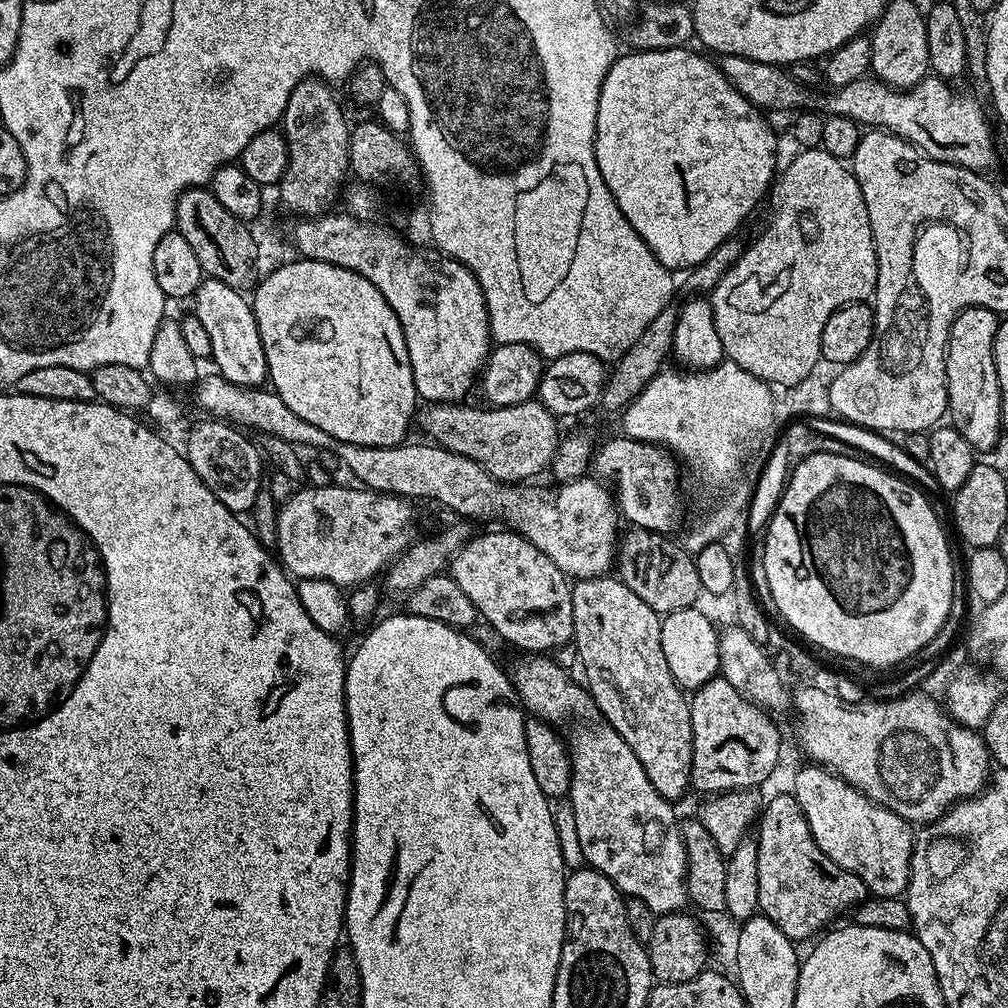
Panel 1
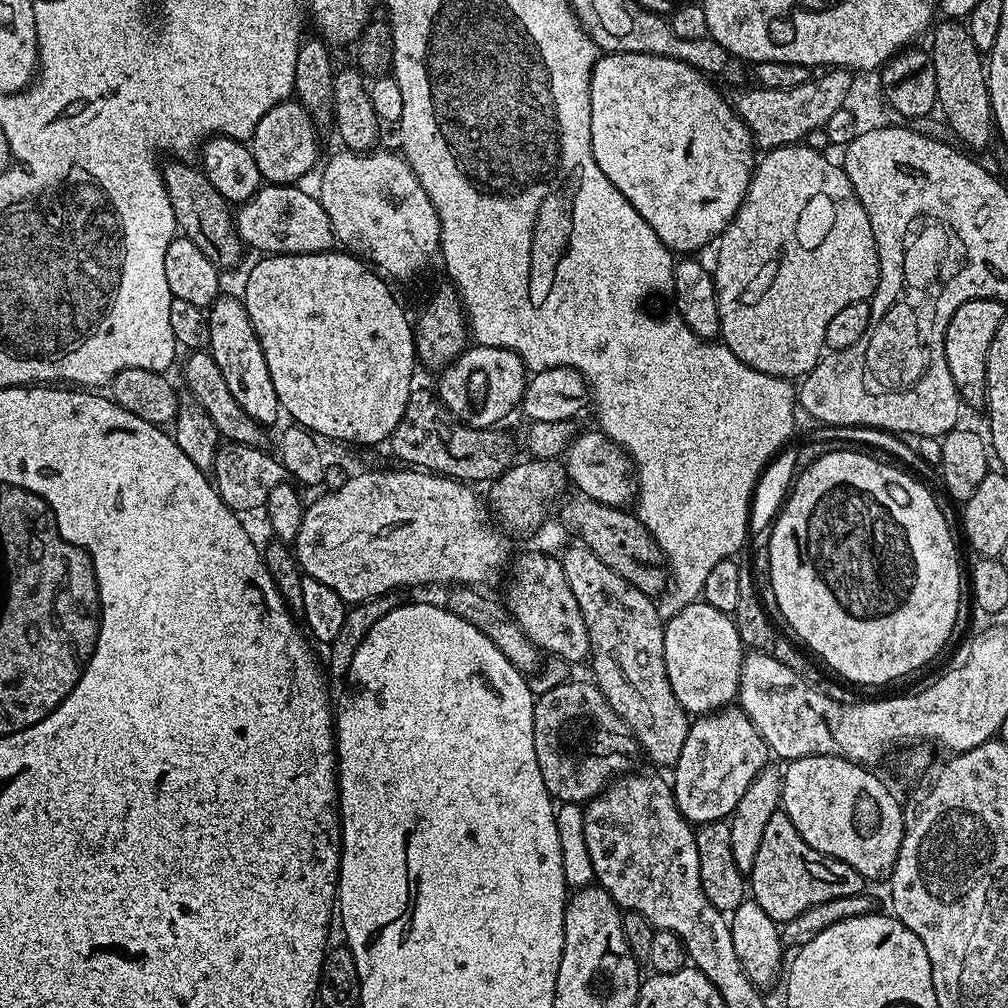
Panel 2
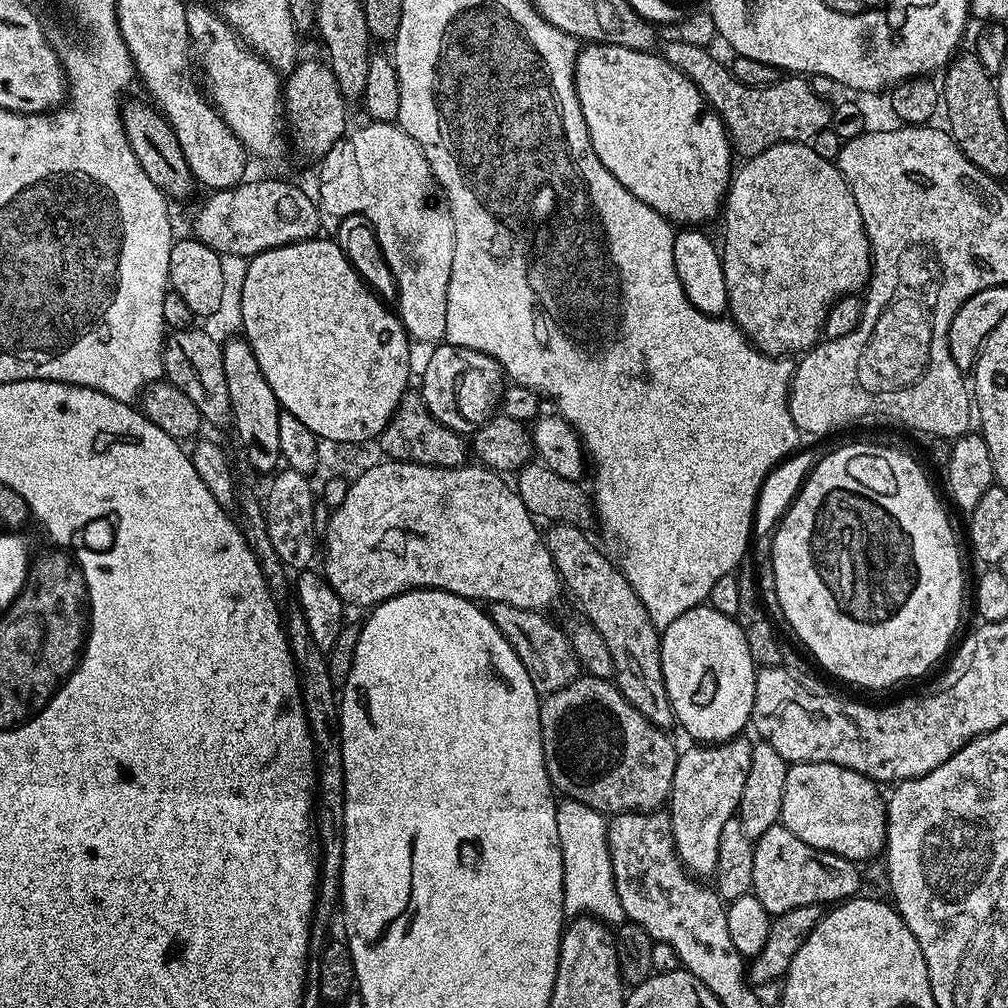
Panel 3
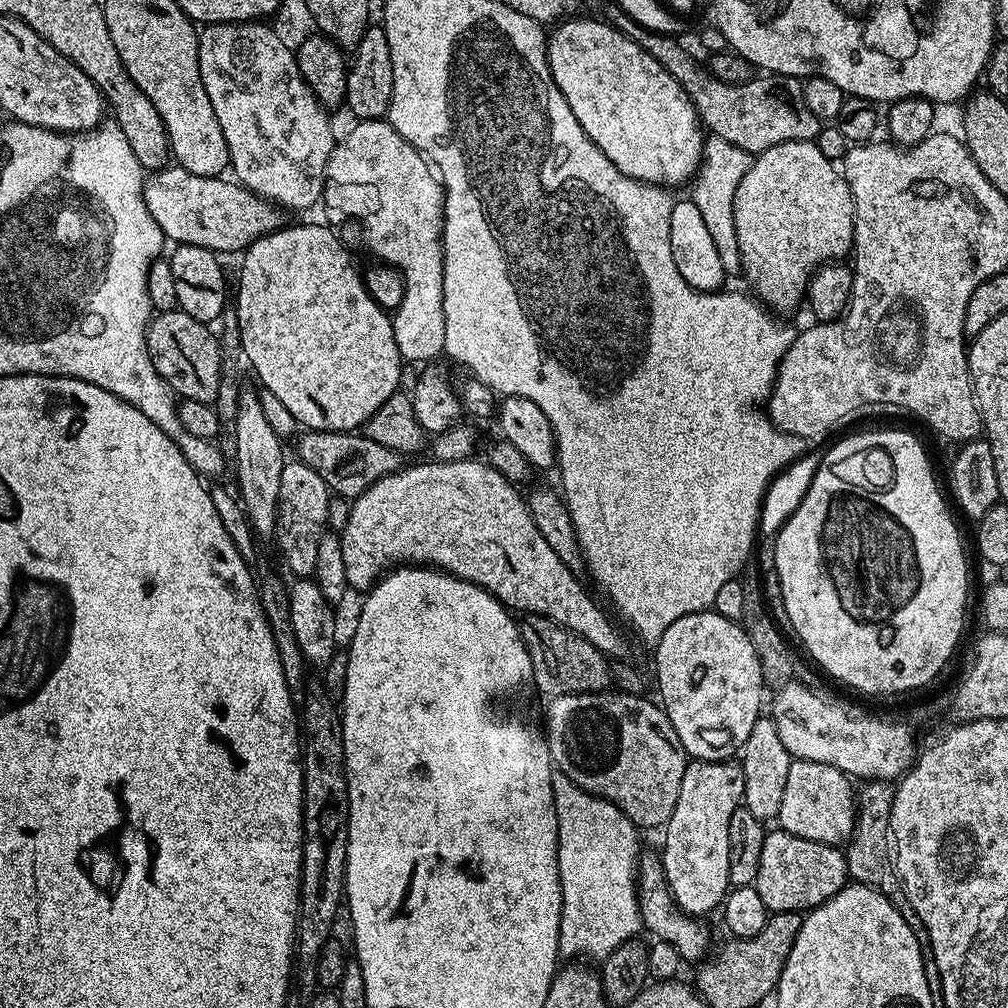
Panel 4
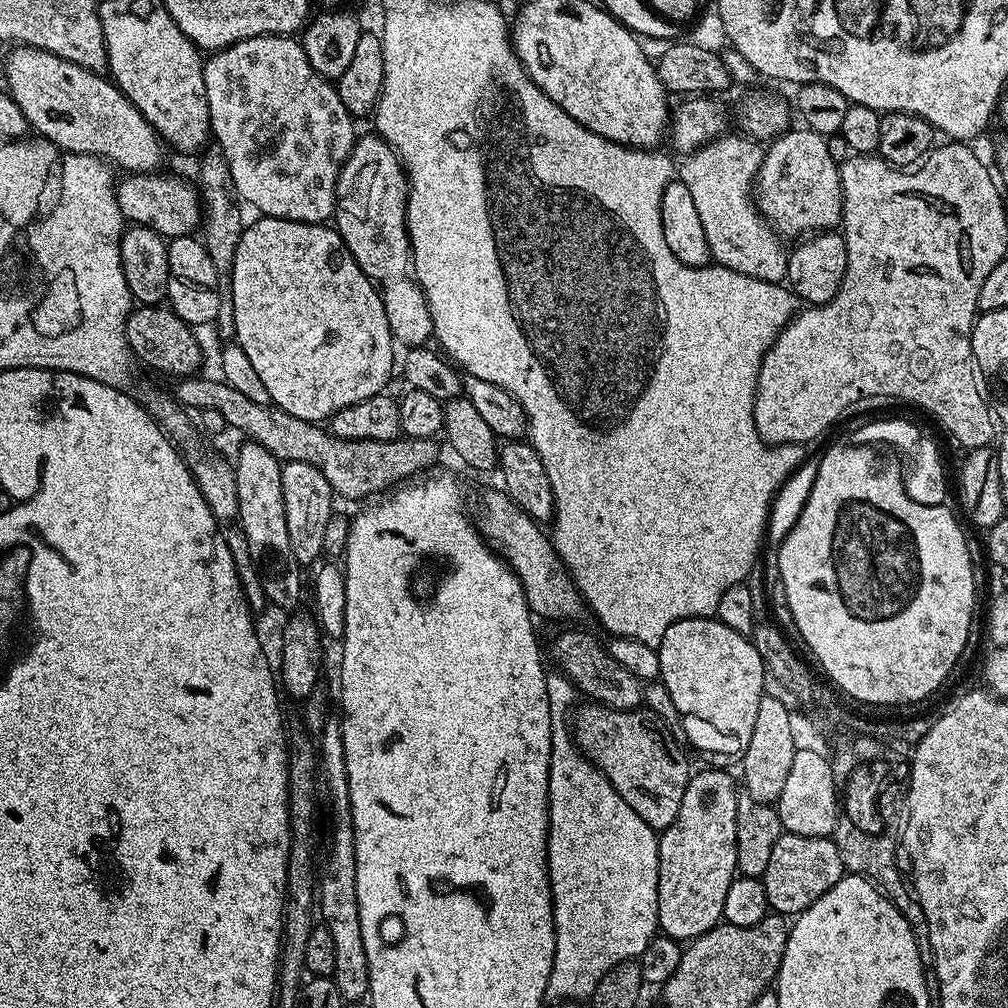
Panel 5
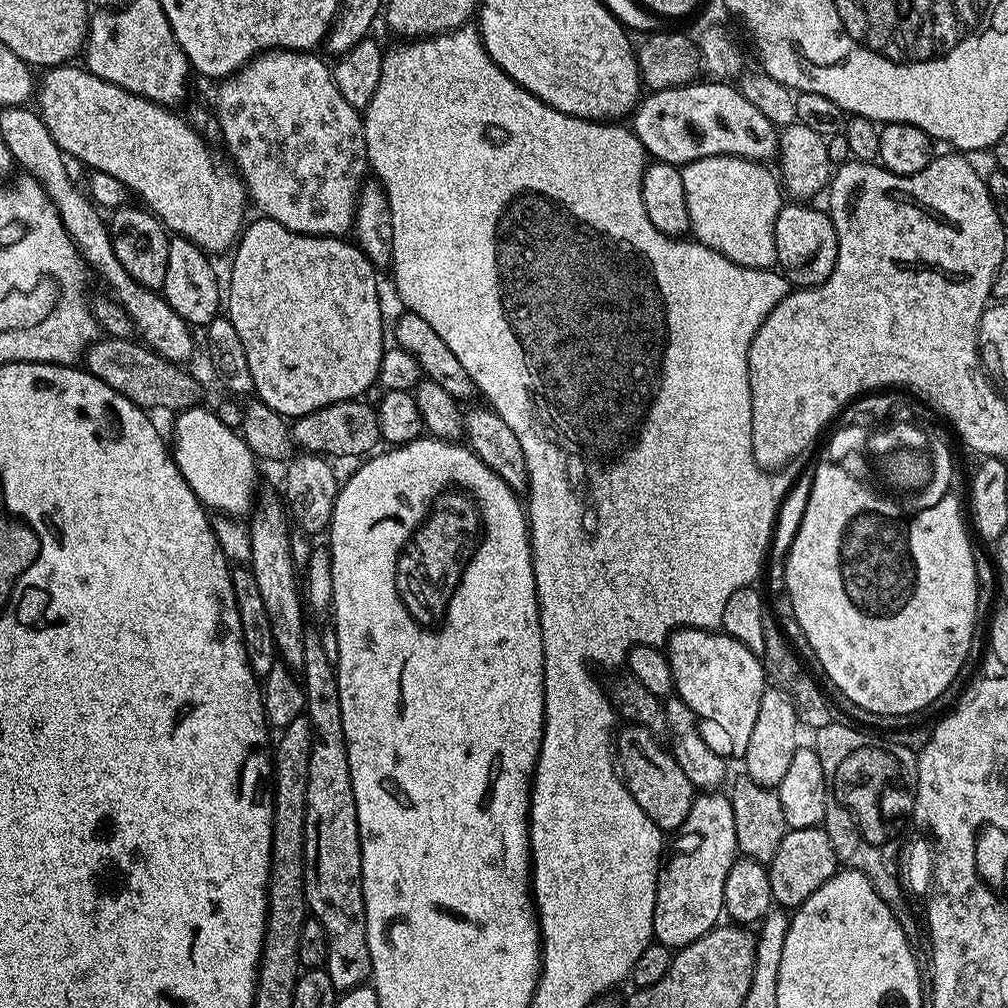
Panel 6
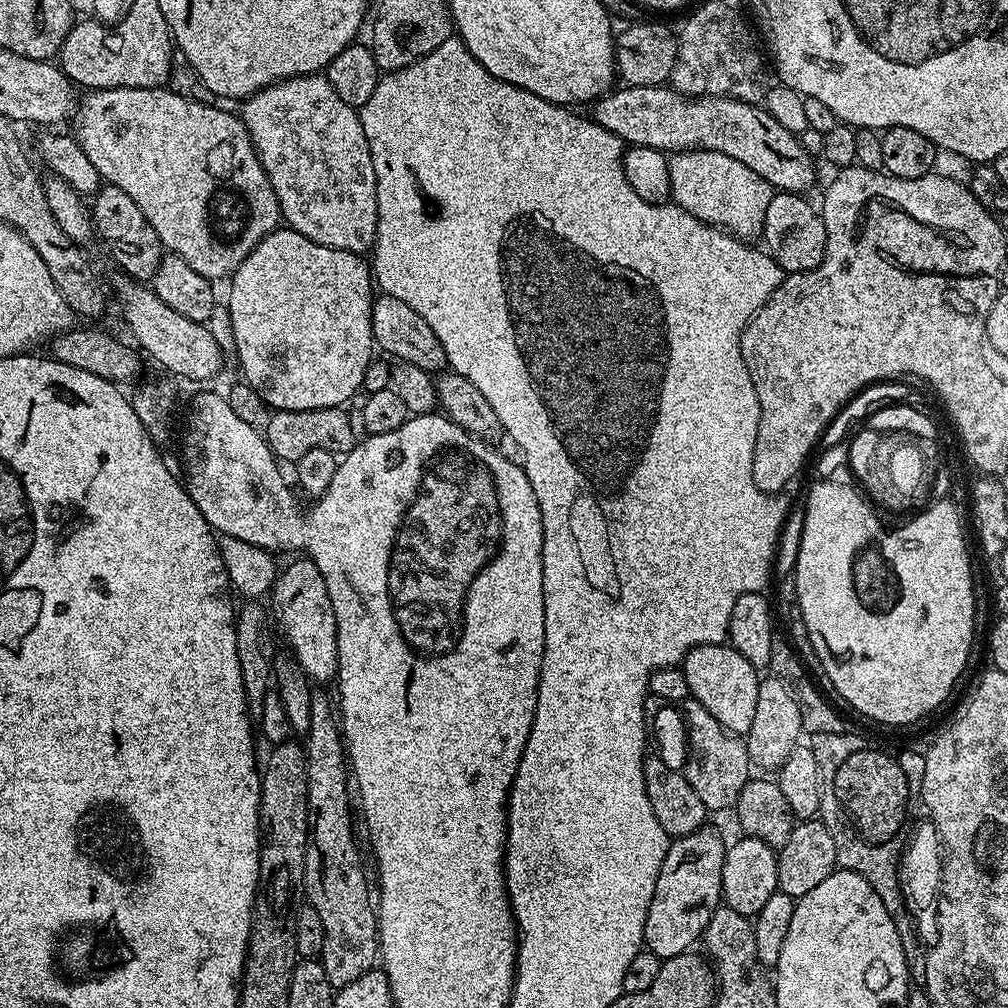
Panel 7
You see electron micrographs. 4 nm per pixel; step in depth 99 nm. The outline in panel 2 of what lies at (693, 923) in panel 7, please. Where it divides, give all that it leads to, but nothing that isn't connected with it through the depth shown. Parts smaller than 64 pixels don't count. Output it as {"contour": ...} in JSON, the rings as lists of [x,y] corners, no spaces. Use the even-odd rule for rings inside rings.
{"contour":[[[738,706],[700,714],[689,723],[682,754],[678,754],[678,762],[671,769],[672,796],[676,799],[678,810],[693,826],[709,824],[715,820],[727,821],[738,806],[738,798],[746,794],[746,786],[750,786],[750,782],[754,782],[758,773],[769,767],[769,764],[768,743],[762,738],[762,734],[758,734],[754,722],[750,722],[750,718]]]}

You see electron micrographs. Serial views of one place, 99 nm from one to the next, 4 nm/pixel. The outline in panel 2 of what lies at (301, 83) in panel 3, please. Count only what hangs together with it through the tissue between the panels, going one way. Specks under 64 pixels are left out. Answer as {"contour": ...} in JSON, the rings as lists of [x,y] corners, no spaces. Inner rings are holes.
{"contour":[[[295,99],[275,104],[258,122],[250,141],[254,162],[258,165],[261,181],[270,184],[301,183],[300,179],[311,170],[320,156],[320,140],[316,137],[316,124],[311,112]]]}

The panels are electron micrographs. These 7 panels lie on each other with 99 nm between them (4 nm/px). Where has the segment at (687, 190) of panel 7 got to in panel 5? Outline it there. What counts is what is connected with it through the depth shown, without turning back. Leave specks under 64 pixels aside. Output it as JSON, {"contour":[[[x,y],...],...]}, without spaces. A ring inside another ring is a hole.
{"contour":[[[722,134],[698,151],[687,155],[684,164],[678,170],[678,178],[689,187],[693,196],[694,206],[697,207],[698,218],[701,219],[702,230],[705,231],[707,245],[710,246],[712,260],[724,269],[734,270],[748,277],[758,277],[760,281],[771,284],[783,283],[788,275],[788,252],[778,240],[776,230],[759,214],[755,205],[752,191],[758,170],[764,160],[765,149],[759,141],[751,137],[735,134]]]}

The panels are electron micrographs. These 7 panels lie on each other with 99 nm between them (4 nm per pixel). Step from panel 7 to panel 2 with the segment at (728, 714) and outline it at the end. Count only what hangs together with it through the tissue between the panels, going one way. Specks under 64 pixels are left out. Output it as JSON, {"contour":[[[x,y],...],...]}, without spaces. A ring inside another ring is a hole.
{"contour":[[[697,602],[687,604],[678,614],[667,617],[664,625],[664,661],[666,674],[670,678],[670,690],[684,711],[689,714],[707,714],[727,708],[737,699],[740,690],[740,671],[746,655],[746,648],[741,643],[733,617],[715,608],[712,604]]]}

